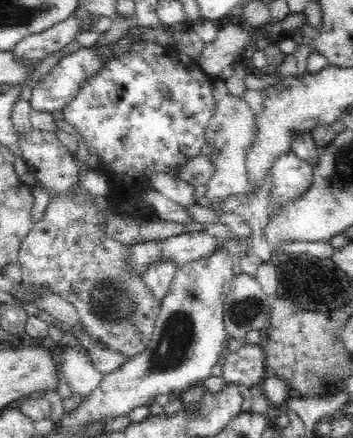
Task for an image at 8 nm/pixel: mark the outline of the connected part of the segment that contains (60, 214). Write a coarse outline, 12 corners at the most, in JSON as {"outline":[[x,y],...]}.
{"outline":[[79,184],[22,240],[22,282],[132,358],[161,302]]}

